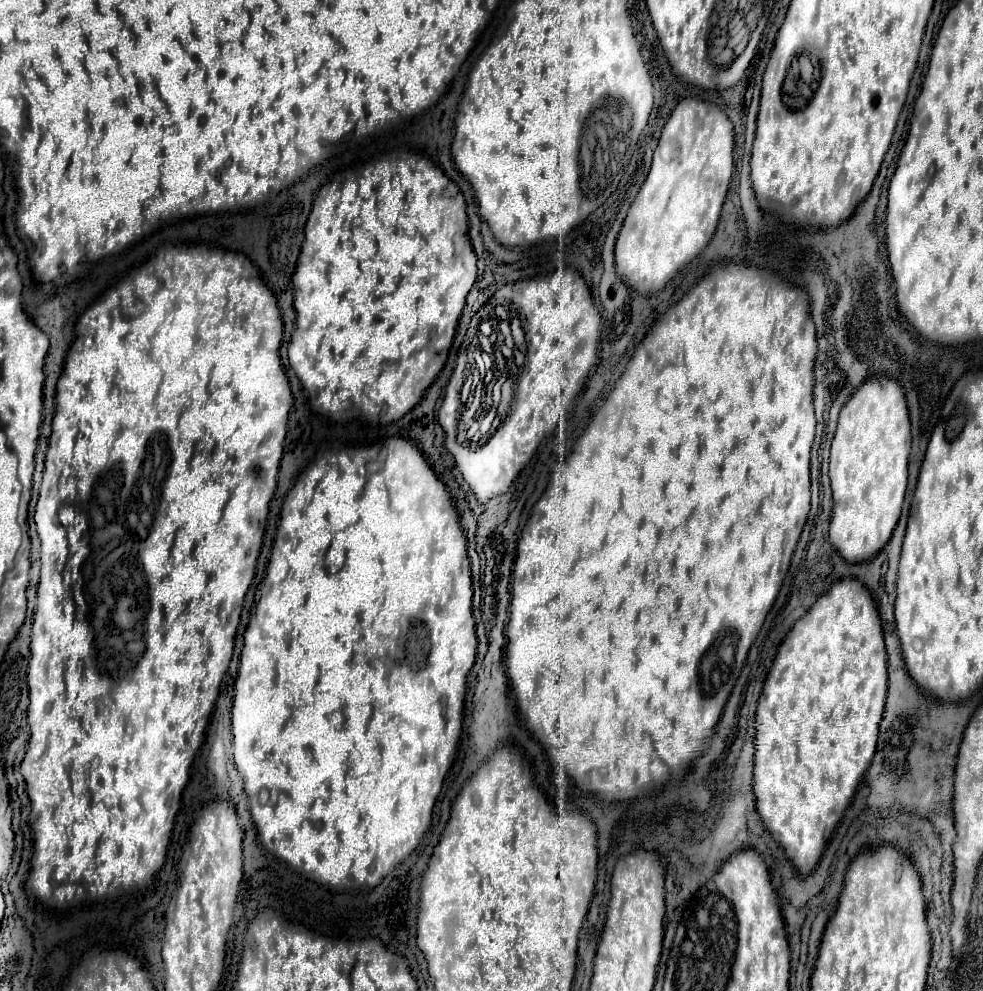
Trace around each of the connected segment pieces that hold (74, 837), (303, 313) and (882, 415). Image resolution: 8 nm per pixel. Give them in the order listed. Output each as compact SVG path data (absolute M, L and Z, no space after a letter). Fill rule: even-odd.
M200 244L200 245L189 245L189 246L173 246L173 245L169 245L169 247L163 247L163 249L159 249L159 251L157 251L157 255L155 255L155 257L151 257L151 259L148 259L148 260L146 260L146 261L145 261L145 263L144 263L144 264L143 264L143 265L142 265L142 266L140 266L140 267L136 267L136 268L135 268L135 269L136 269L136 270L137 270L137 271L134 271L134 267L133 267L133 268L132 268L132 270L131 270L131 271L130 271L130 272L129 272L129 273L133 273L133 275L131 275L131 279L125 279L125 281L121 281L121 283L117 283L117 285L115 285L115 287L113 287L113 289L111 289L111 291L109 291L109 293L107 293L107 295L105 295L105 299L101 299L101 305L93 305L93 307L89 307L89 309L87 309L87 311L85 311L85 313L83 313L83 315L81 315L81 319L79 319L79 323L77 323L77 337L75 337L75 343L73 343L73 345L71 345L71 349L69 349L69 353L67 353L67 359L65 359L65 369L63 369L63 375L61 375L61 377L59 377L59 383L57 383L57 399L55 399L55 415L53 415L53 433L51 433L51 437L49 437L49 439L47 439L47 443L49 443L49 449L47 449L47 459L45 459L45 471L43 471L43 483L41 483L41 491L39 491L39 501L37 501L37 509L35 509L35 523L37 523L37 533L39 533L39 539L41 539L41 581L39 581L39 589L37 589L37 609L35 609L35 621L33 621L33 633L31 633L31 661L29 661L29 671L27 671L27 683L29 683L29 699L31 699L31 703L29 703L29 711L27 711L27 713L29 713L29 729L31 729L31 739L29 739L29 743L27 743L27 751L25 751L25 757L23 757L23 763L21 763L21 773L23 773L23 777L25 777L25 785L27 785L27 795L29 795L29 801L31 801L31 813L29 813L29 827L31 827L31 831L33 831L33 839L35 839L35 847L33 847L33 849L35 849L35 851L33 851L33 859L31 859L31 871L29 871L29 875L27 875L27 877L25 877L25 881L23 881L23 889L25 889L25 893L27 893L27 897L29 897L29 898L31 898L31 899L34 899L34 900L35 900L35 901L38 901L38 902L39 902L39 903L41 903L41 904L43 904L43 905L44 905L44 906L45 906L45 908L47 908L47 909L49 909L49 910L56 910L56 909L67 909L67 907L69 907L69 905L89 905L89 903L97 903L97 901L103 901L103 899L107 899L107 897L109 897L109 895L111 895L111 899L115 899L115 897L119 897L119 895L121 895L121 893L127 893L127 891L139 891L139 893L145 893L145 891L149 891L149 889L153 889L153 887L155 887L155 881L157 881L157 873L159 873L159 871L161 871L161 867L163 867L163 863L165 863L165 857L167 857L167 849L169 849L169 843L171 843L171 831L173 831L173 825L175 825L175 817L177 817L177 813L179 813L179 809L181 809L181 793L183 793L183 789L185 789L185 785L187 785L187 781L189 781L189 767L191 767L191 763L193 763L193 759L195 759L195 753L197 753L197 751L199 751L199 749L201 749L201 745L203 745L203 733L205 733L205 727L207 727L207 721L209 721L209 715L211 715L211 711L213 711L213 705L215 705L215 699L217 699L217 695L219 695L219 685L221 685L221 679L223 679L223 675L225 675L225 671L227 671L227 667L229 667L229 661L233 661L233 656L232 656L232 660L231 660L231 655L233 655L233 653L235 653L235 647L234 647L234 650L233 650L233 645L235 645L235 643L237 643L237 639L235 639L235 638L237 638L237 637L241 637L241 623L243 623L243 619L245 619L245 631L246 631L246 628L247 628L247 624L248 624L248 623L249 623L249 619L250 619L250 617L249 617L249 616L250 616L250 611L251 611L251 608L252 608L252 606L253 606L253 605L254 605L254 597L255 597L255 592L256 592L256 590L257 590L257 587L258 587L258 585L259 585L259 583L260 583L260 582L261 582L261 581L262 581L262 579L263 579L263 578L264 578L264 576L265 576L265 573L266 573L266 568L267 568L267 563L268 563L268 560L269 560L269 557L270 557L270 552L271 552L271 547L269 547L269 553L267 553L267 561L265 561L265 567L263 567L263 577L261 577L261 579L259 579L259 581L257 581L257 575L259 575L259 571L261 571L261 555L263 555L263 547L265 547L265 545L262 545L262 549L261 549L261 541L263 541L263 535L265 535L265 523L267 523L267 515L268 515L268 517L269 517L269 519L270 519L270 518L271 518L271 512L269 512L269 501L271 501L271 497L273 497L273 493L275 493L275 487L277 487L277 471L279 471L279 461L281 461L281 455L283 455L283 439L285 439L285 433L287 433L287 415L289 415L289 409L291 409L291 405L293 405L293 397L291 397L291 389L289 389L289 383L287 383L287 377L285 377L285 371L283 371L283 367L281 367L281 359L279 359L279 345L281 345L281 337L283 337L283 323L281 323L281 313L279 313L279 307L277 307L277 301L275 301L275 297L273 297L273 293L271 293L271 291L269 291L269 289L267 289L267 285L265 285L265 283L263 283L263 279L261 279L261 275L259 275L259 271L257 271L257 269L255 269L255 265L253 265L253 263L251 263L251 261L249 261L249 259L247 259L247 257L245 257L245 255L237 255L237 253L231 253L231 251L221 251L221 249L209 249L209 247L205 247L205 245L203 245L203 244ZM117 579L127 579L127 585L123 585L123 583L119 583L119 581L117 581Z
M397 151L394 154L384 154L379 159L365 163L361 169L346 169L321 187L313 201L313 213L305 225L305 243L301 247L297 259L297 271L293 275L293 291L295 291L295 331L289 343L289 361L293 371L297 373L303 389L309 391L311 413L328 416L332 420L353 421L362 419L369 425L385 425L395 423L405 413L409 413L425 395L429 385L435 381L439 371L447 363L449 347L455 337L455 329L465 307L465 297L471 291L477 275L477 257L471 249L467 237L467 213L465 199L459 187L427 157Z
M895 379L865 381L839 413L829 461L833 489L829 539L845 561L869 561L889 543L907 491L909 453L911 421L901 385Z

